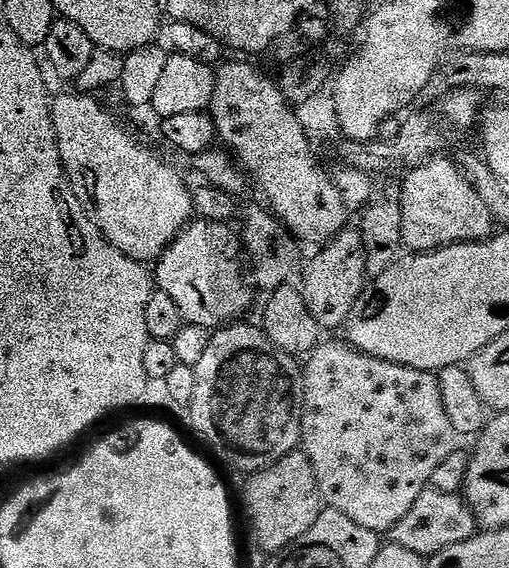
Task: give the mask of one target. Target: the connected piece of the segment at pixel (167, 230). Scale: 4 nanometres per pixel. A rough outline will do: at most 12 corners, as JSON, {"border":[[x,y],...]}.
{"border":[[99,98],[51,100],[68,183],[145,265],[194,215],[192,191]]}

